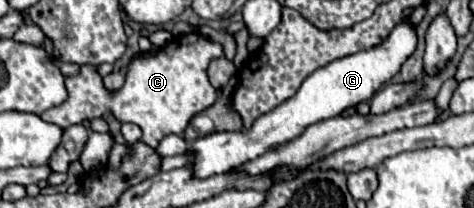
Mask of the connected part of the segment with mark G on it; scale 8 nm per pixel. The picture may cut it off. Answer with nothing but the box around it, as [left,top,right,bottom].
[189,18,417,178]

